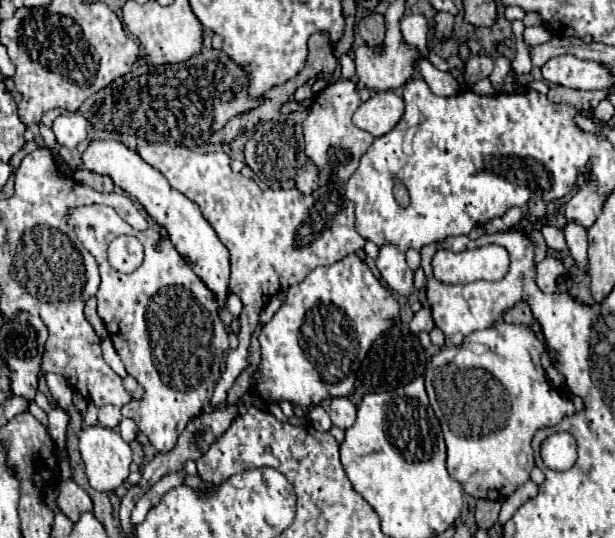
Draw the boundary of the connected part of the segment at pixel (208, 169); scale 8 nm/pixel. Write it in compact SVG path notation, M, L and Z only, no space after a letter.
M148 141L134 151L148 165L158 169L176 191L184 193L200 207L204 219L230 251L230 291L240 297L244 309L240 313L240 345L228 351L226 369L210 399L210 407L216 409L224 405L226 391L248 365L250 335L268 299L280 289L285 291L288 286L298 285L312 269L342 261L362 249L366 241L354 229L352 203L344 195L344 185L322 185L310 195L302 195L298 189L260 189L256 181L232 171L232 159L224 151L198 153L188 147Z

